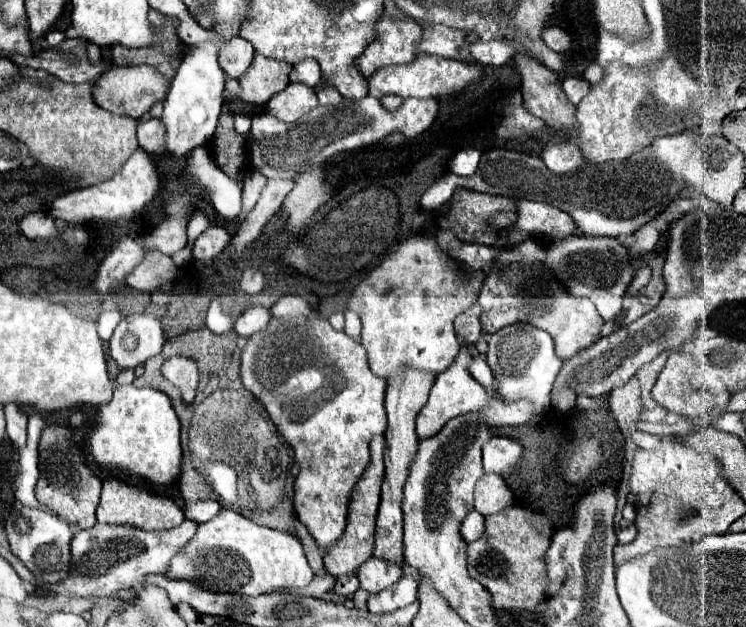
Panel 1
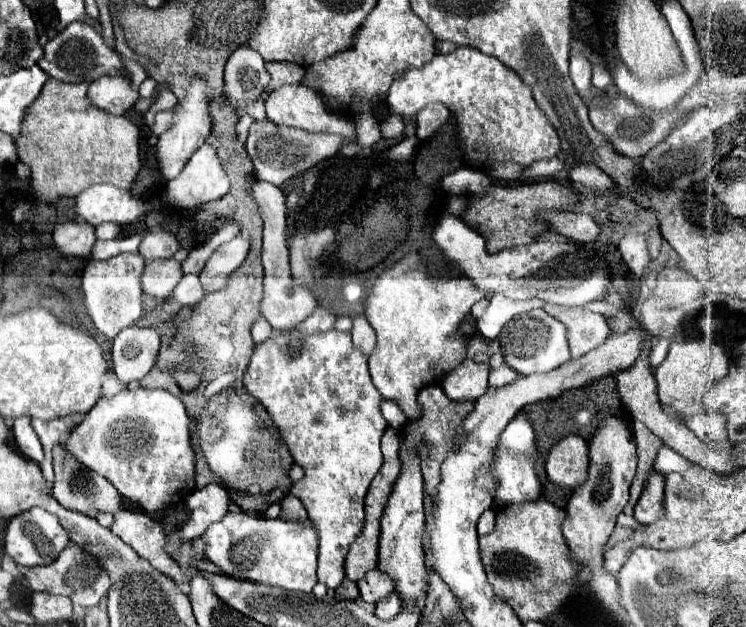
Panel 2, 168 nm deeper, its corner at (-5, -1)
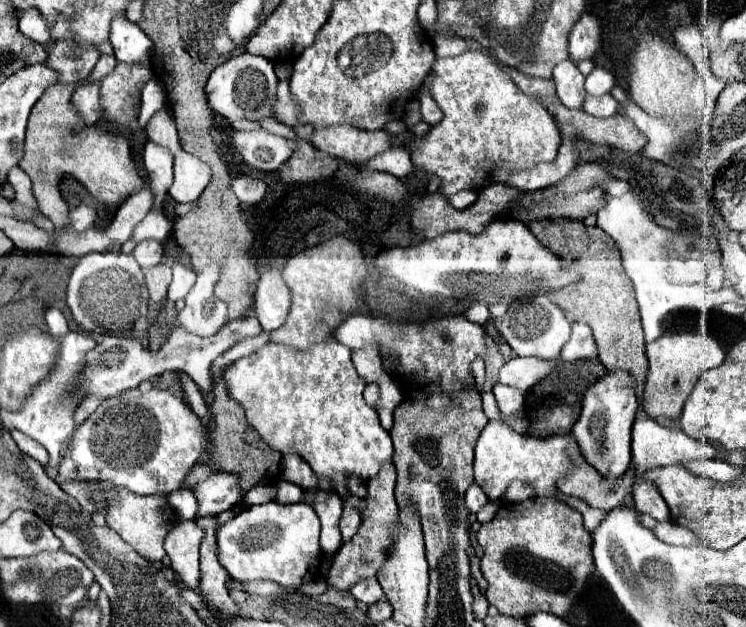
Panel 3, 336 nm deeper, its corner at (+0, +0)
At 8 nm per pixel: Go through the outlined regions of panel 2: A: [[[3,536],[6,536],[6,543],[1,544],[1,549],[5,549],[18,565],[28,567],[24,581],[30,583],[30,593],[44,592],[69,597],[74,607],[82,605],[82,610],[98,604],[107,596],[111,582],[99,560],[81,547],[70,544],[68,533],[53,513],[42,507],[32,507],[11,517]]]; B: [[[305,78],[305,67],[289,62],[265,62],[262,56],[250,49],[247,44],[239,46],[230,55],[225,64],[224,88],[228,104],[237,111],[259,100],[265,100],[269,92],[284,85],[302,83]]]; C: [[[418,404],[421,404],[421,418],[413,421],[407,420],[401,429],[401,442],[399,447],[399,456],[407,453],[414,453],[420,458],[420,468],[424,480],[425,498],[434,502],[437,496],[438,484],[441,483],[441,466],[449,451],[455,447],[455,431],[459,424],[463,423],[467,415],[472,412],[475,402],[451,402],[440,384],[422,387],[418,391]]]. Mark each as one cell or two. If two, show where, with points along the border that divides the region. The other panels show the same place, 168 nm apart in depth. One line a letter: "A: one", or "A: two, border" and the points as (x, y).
A: two, border (69, 544), (47, 564), (38, 564), (28, 568)
B: two, border (265, 62), (264, 66), (270, 77), (269, 82), (265, 86), (268, 92)
C: one

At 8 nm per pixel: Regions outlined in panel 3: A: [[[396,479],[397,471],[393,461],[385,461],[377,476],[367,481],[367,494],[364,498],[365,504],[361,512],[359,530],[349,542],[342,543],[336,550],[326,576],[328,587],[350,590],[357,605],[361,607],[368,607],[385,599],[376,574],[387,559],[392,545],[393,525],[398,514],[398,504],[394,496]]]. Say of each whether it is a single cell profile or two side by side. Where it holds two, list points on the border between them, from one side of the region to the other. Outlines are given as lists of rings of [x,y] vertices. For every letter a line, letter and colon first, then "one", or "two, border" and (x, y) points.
A: two, border (375, 577), (364, 577), (349, 589)

